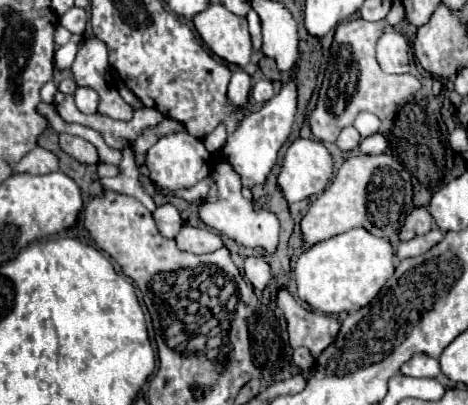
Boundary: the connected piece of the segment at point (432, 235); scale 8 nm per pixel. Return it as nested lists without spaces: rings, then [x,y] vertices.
[[[432,229],[430,233],[426,235],[420,235],[420,237],[414,237],[410,241],[402,241],[396,249],[396,255],[400,259],[408,259],[408,257],[416,257],[416,255],[422,255],[426,251],[430,251],[436,243],[440,243],[444,237],[444,233],[440,229]]]

